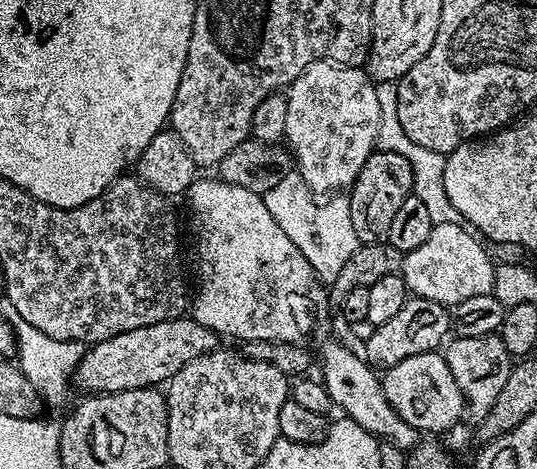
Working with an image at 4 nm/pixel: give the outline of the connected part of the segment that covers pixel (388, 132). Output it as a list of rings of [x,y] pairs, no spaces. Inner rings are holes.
[[[378,82],[375,86],[377,91],[377,101],[380,104],[381,119],[378,123],[378,139],[376,148],[378,150],[393,151],[408,159],[410,170],[413,171],[413,195],[421,199],[421,203],[428,208],[429,219],[432,224],[440,225],[441,223],[457,223],[463,225],[463,216],[452,203],[445,193],[444,185],[444,163],[446,156],[432,149],[421,147],[420,144],[413,143],[409,135],[405,135],[402,130],[401,121],[398,118],[397,110],[397,83],[396,82]]]

